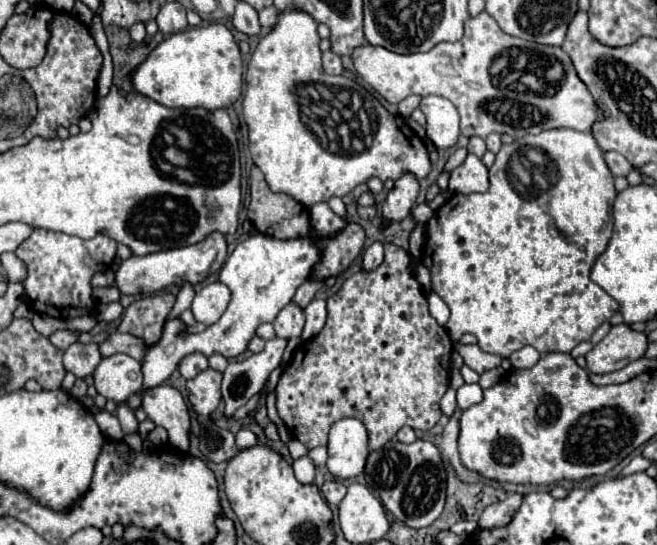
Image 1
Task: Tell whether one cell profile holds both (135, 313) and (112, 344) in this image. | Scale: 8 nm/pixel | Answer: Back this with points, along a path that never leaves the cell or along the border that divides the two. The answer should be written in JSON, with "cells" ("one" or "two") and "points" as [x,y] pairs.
{"cells":"two","points":[[116,332],[134,335],[135,337],[142,339],[143,343],[145,343],[147,347],[150,347]]}

